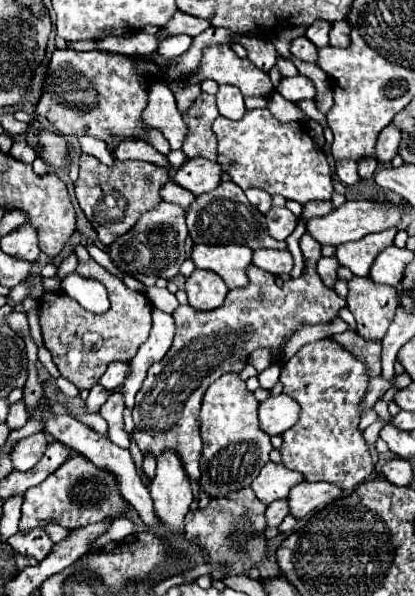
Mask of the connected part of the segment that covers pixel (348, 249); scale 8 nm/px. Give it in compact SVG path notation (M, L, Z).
M390 227L386 231L380 233L370 233L354 243L344 243L342 247L336 249L336 259L340 265L348 267L354 275L358 277L366 277L370 273L370 267L374 263L374 259L378 257L378 253L390 245L394 245L394 237L396 237L398 229Z

